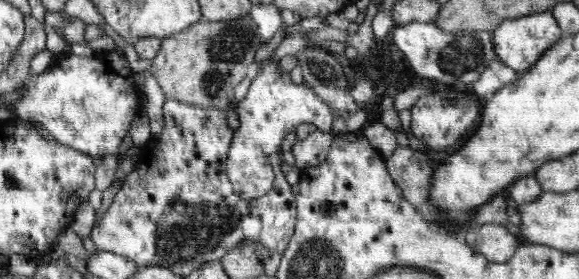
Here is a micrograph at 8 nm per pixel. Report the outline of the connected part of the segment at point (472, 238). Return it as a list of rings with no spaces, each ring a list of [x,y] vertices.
[[[485,224],[470,227],[462,237],[489,262],[503,263],[514,257],[521,245],[518,236],[510,233],[505,225]]]

